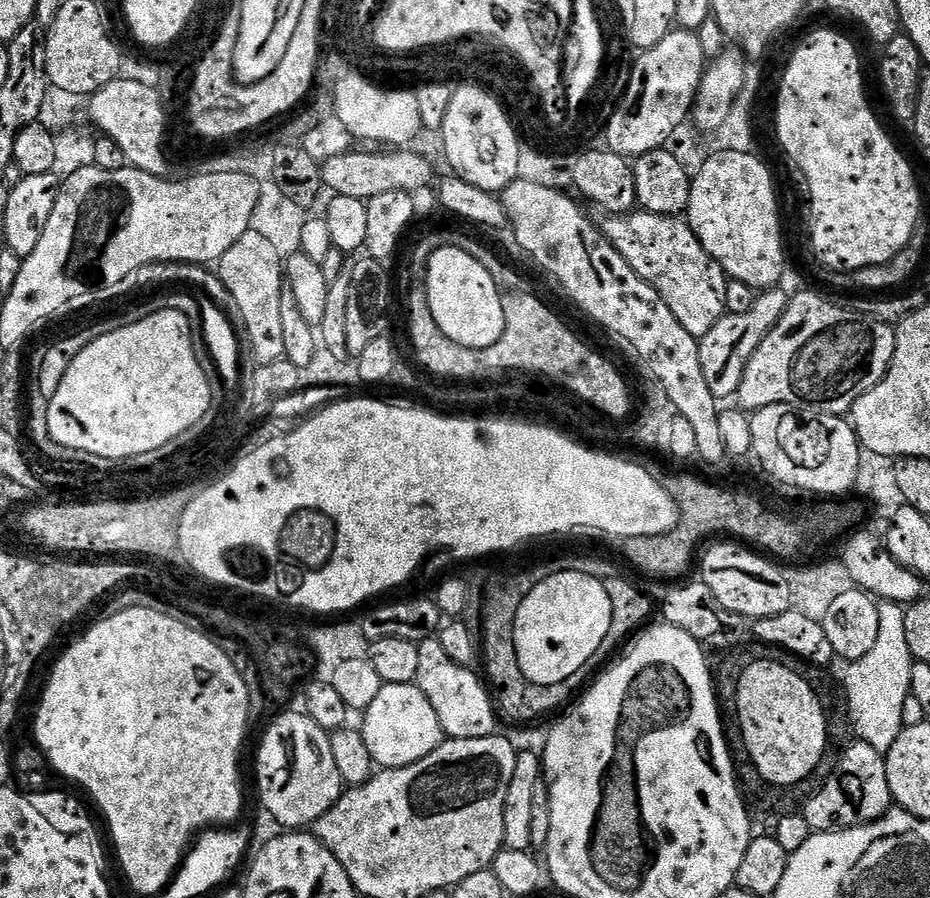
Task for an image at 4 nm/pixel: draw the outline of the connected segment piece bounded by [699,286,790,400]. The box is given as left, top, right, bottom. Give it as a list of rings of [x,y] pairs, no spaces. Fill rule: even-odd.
[[[777,286],[761,291],[755,302],[746,310],[746,314],[734,315],[727,313],[715,324],[710,333],[699,339],[699,362],[711,393],[717,400],[731,399],[741,384],[745,366],[750,362],[754,350],[766,338],[766,334],[782,318],[790,299],[789,293],[783,292],[783,287]]]

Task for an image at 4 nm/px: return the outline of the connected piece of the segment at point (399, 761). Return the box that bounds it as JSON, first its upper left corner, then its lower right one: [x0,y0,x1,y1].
[362,683,446,769]

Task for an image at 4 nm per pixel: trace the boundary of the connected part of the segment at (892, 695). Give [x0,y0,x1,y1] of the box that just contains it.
[842,603,914,754]

